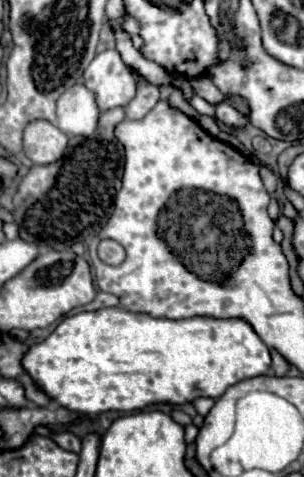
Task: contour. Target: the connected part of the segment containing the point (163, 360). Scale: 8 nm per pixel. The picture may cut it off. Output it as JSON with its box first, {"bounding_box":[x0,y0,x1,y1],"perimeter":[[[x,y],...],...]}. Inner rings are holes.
{"bounding_box":[23,308,271,414],"perimeter":[[[103,308],[103,310],[95,310],[95,312],[79,312],[75,316],[61,320],[61,324],[55,328],[55,332],[51,332],[41,344],[33,344],[29,348],[29,352],[23,356],[23,368],[37,382],[37,386],[45,394],[49,394],[57,404],[61,404],[63,408],[67,408],[71,412],[79,412],[79,414],[101,414],[101,412],[109,412],[109,410],[131,412],[131,410],[141,410],[151,404],[183,406],[183,404],[191,404],[195,398],[201,398],[201,396],[217,400],[229,386],[233,386],[245,378],[255,378],[255,376],[267,374],[267,370],[271,368],[271,352],[269,352],[267,344],[257,336],[257,332],[253,332],[253,326],[241,318],[217,320],[217,318],[209,318],[209,316],[193,316],[193,318],[169,320],[169,318],[153,318],[145,312],[129,312],[125,308]]]}

